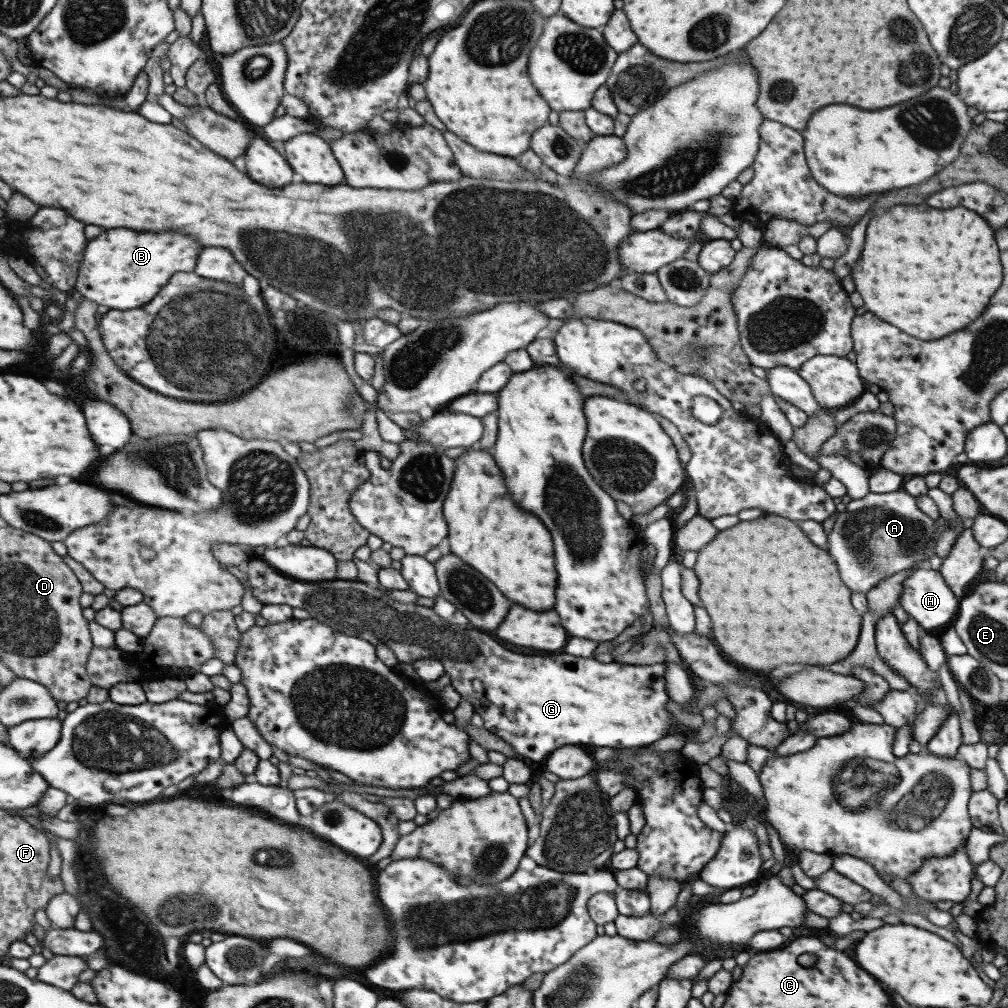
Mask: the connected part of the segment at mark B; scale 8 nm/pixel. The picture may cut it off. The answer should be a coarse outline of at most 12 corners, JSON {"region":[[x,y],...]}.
{"region":[[101,232],[85,246],[75,292],[131,310],[201,246],[177,232]]}

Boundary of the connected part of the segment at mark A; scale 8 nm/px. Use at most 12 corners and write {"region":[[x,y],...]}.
{"region":[[902,488],[837,513],[825,550],[849,590],[927,562],[936,532]]}

